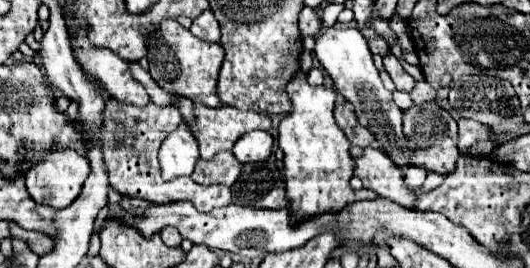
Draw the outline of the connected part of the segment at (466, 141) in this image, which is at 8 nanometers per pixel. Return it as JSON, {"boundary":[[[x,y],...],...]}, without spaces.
{"boundary":[[[451,113],[453,119],[457,121],[459,125],[459,141],[457,141],[457,147],[461,153],[469,153],[469,149],[479,143],[479,141],[491,141],[491,131],[489,127],[477,123],[477,121],[471,121],[471,119],[463,119],[463,117],[457,117],[457,113]]]}

